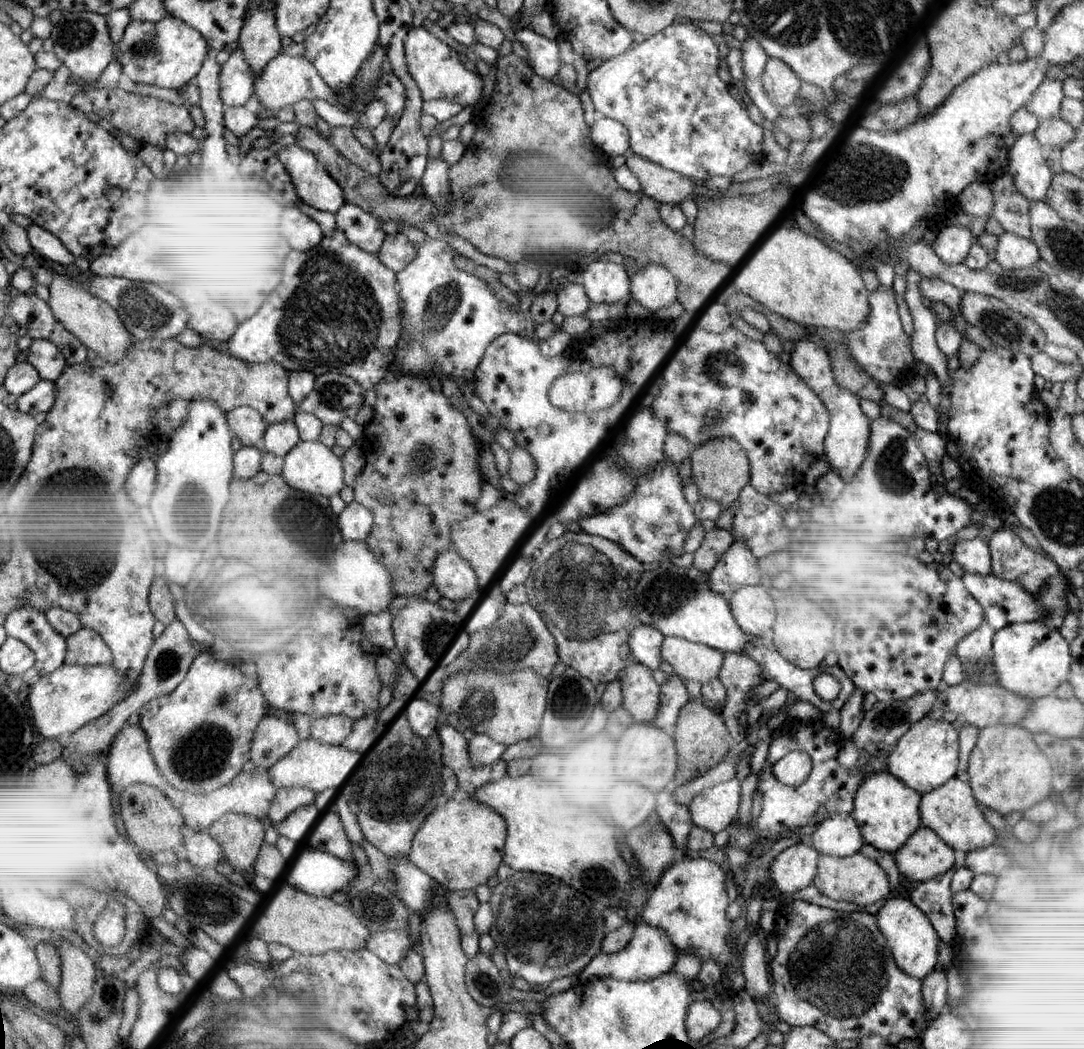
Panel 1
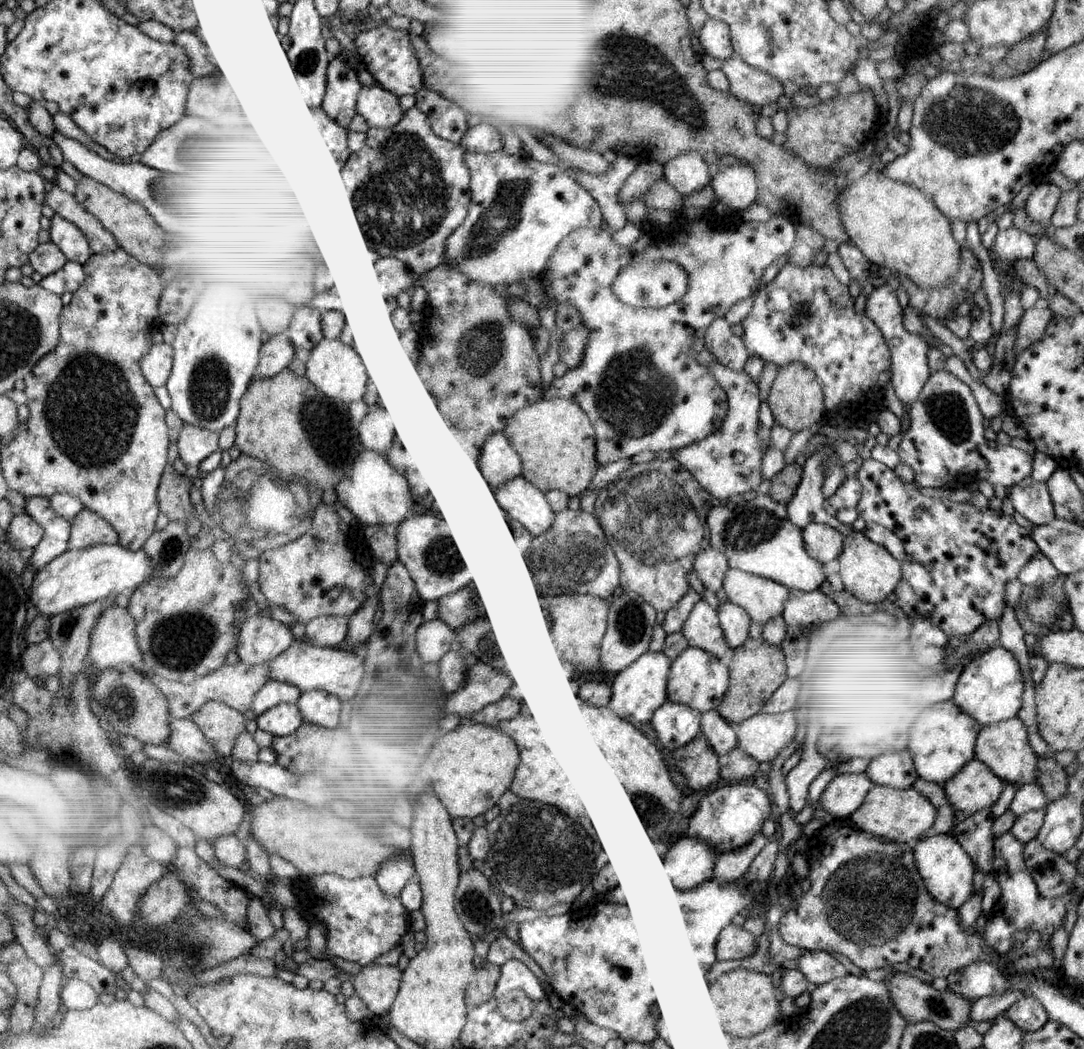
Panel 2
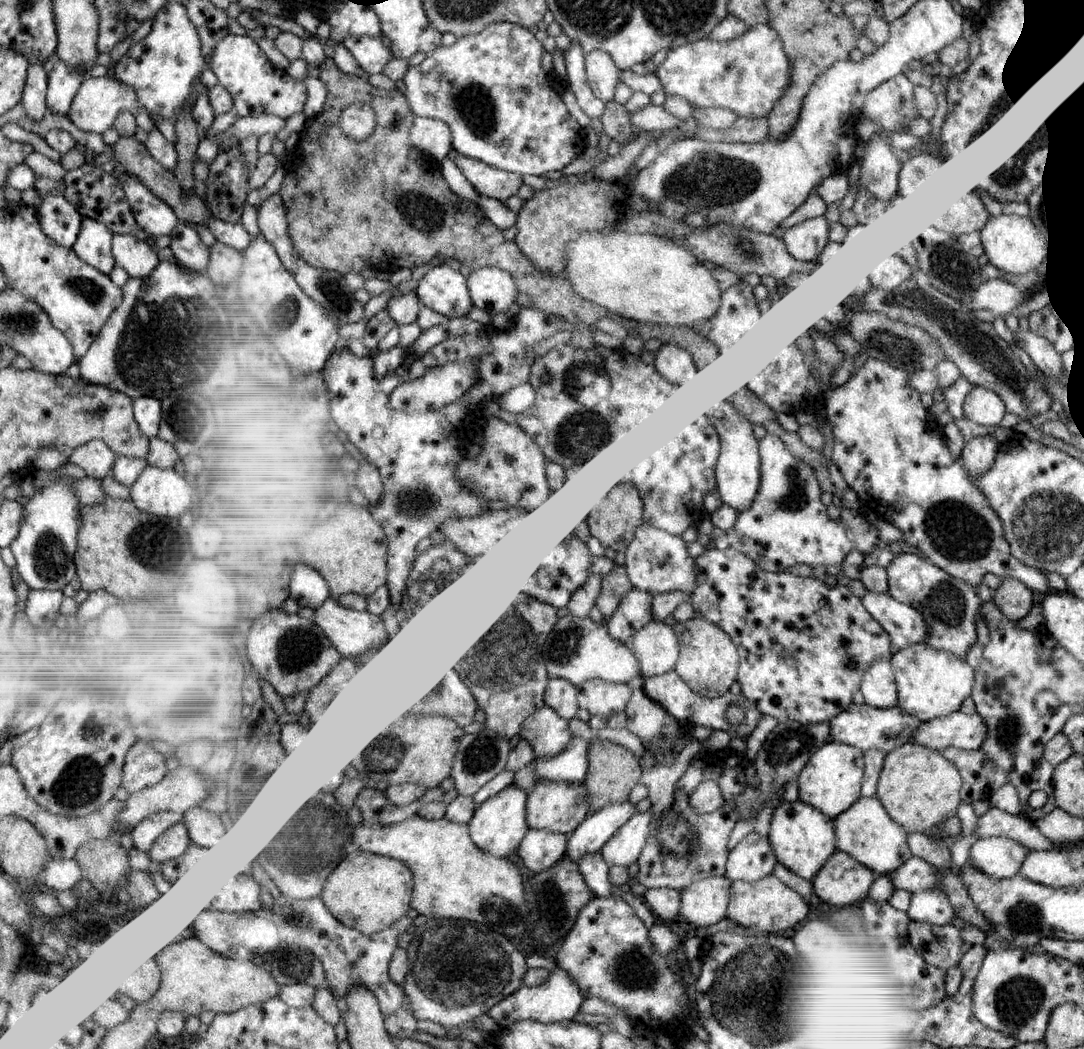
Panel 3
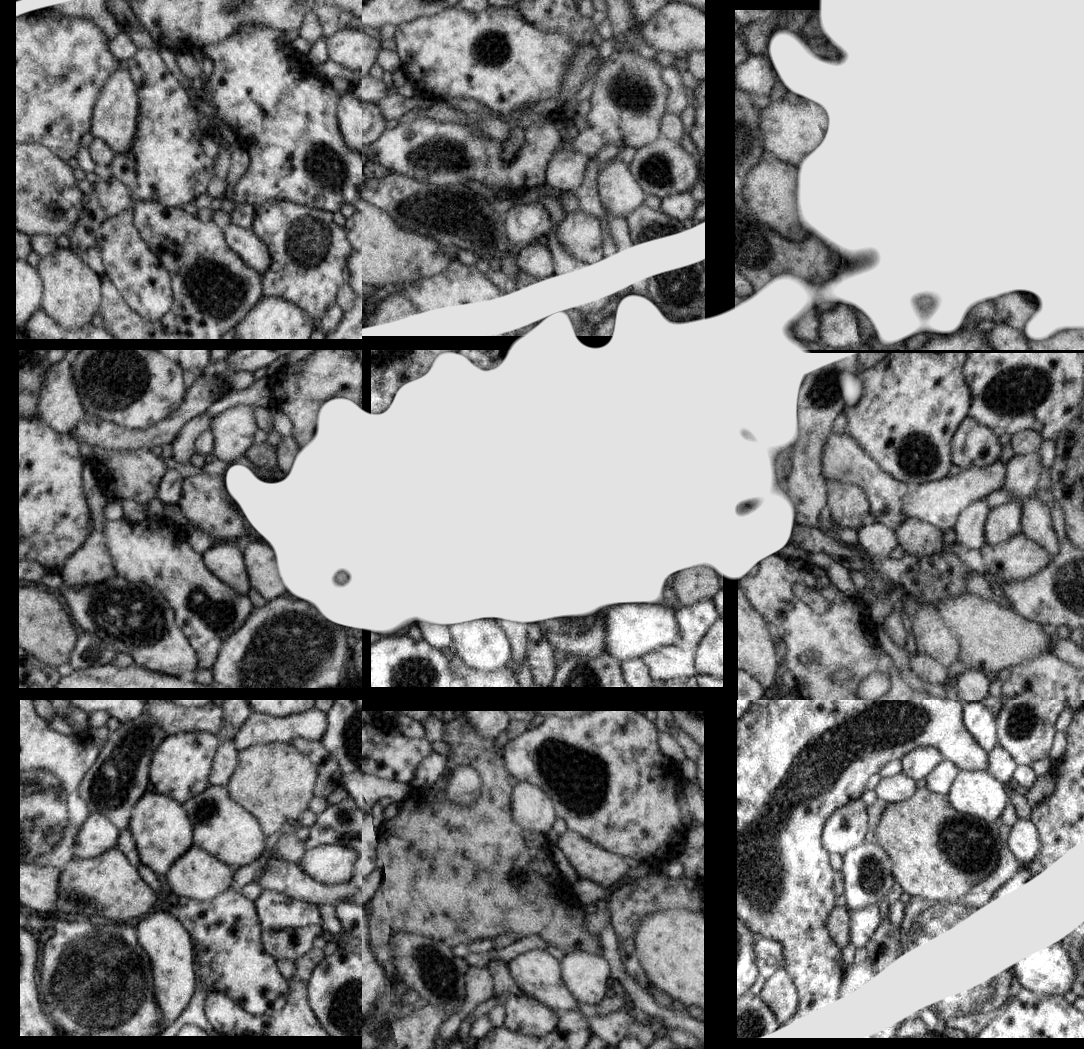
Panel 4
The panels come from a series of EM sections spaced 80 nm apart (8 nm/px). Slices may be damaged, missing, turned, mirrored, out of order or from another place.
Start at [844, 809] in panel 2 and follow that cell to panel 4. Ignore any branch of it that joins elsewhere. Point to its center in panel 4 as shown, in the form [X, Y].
[37, 887]

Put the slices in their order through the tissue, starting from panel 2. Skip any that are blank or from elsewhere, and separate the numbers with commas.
2, 1, 3, 4

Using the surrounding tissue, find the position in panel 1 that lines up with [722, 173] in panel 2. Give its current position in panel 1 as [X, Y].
[639, 272]

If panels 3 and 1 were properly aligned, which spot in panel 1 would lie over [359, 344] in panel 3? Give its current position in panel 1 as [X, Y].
[521, 335]

